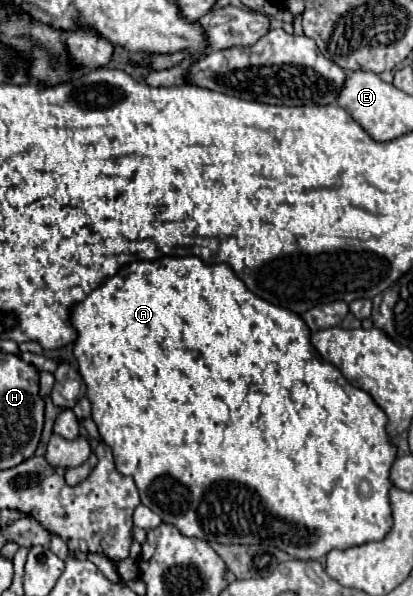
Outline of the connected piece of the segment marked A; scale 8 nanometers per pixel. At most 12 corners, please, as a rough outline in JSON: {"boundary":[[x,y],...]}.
{"boundary":[[228,264],[72,308],[92,418],[180,534],[392,530],[386,414]]}

